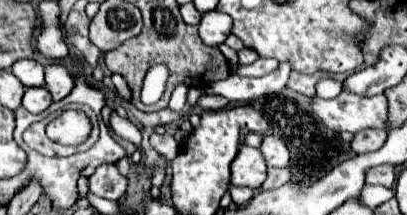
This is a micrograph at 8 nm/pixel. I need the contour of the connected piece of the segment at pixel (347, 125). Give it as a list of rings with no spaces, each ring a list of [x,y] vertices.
[[[343,90],[337,98],[323,100],[319,96],[311,98],[311,108],[315,116],[333,132],[359,132],[365,128],[385,128],[387,126],[387,98],[379,96],[359,96]]]

